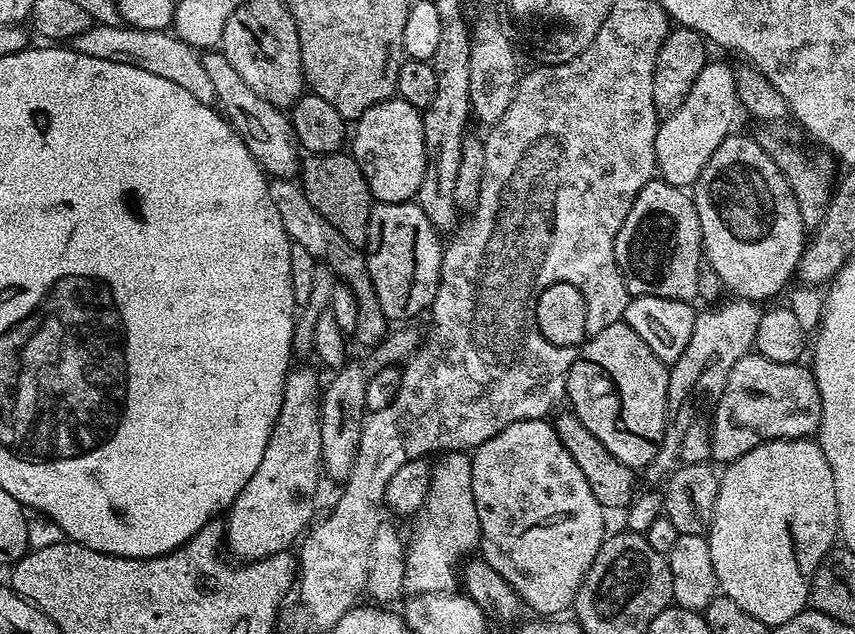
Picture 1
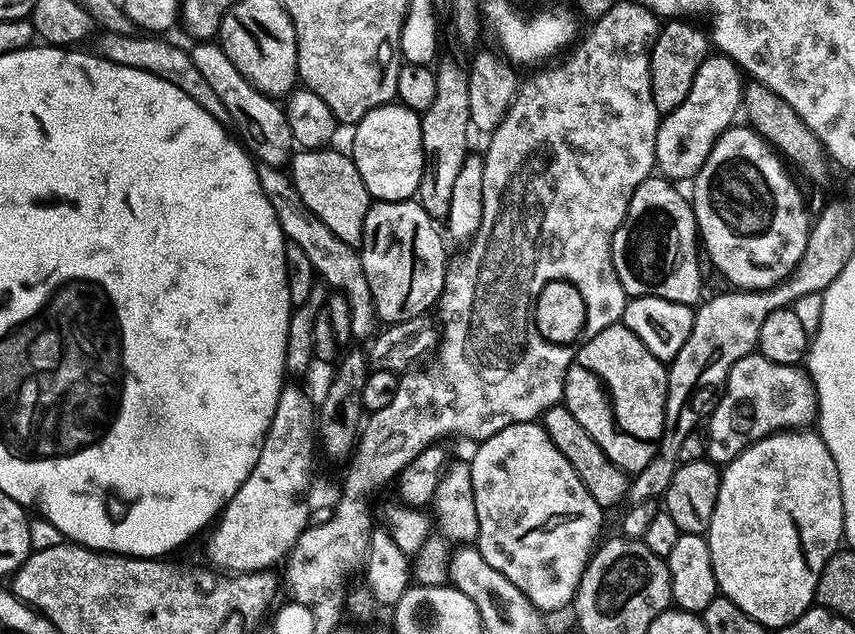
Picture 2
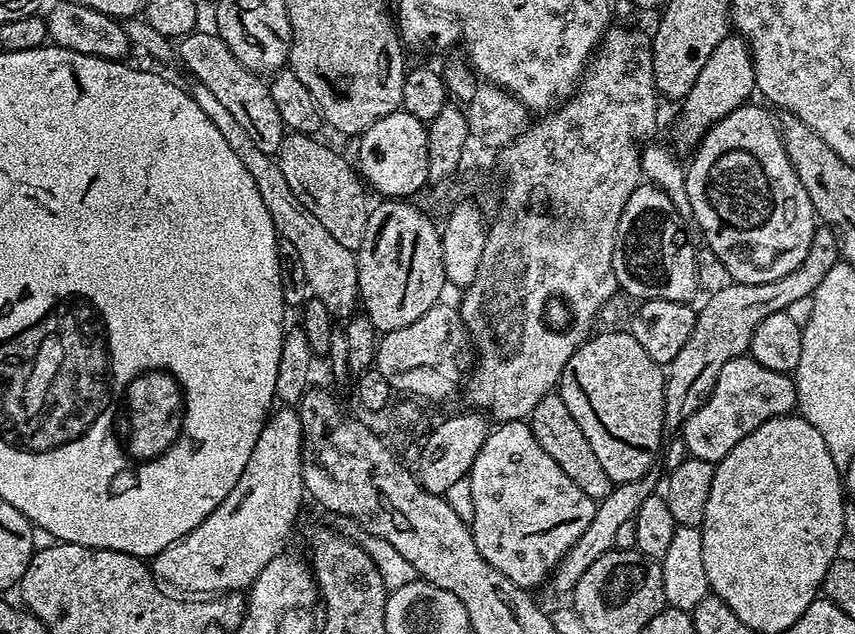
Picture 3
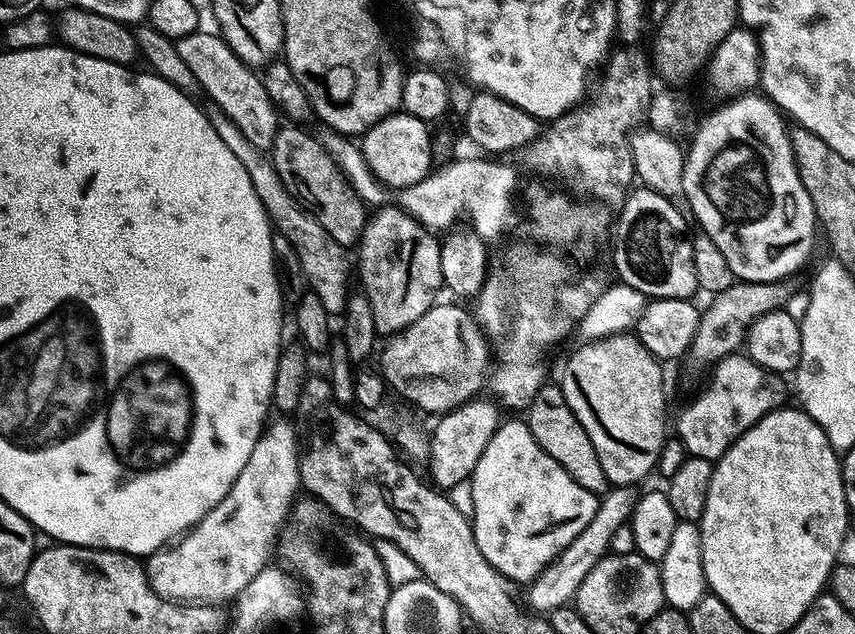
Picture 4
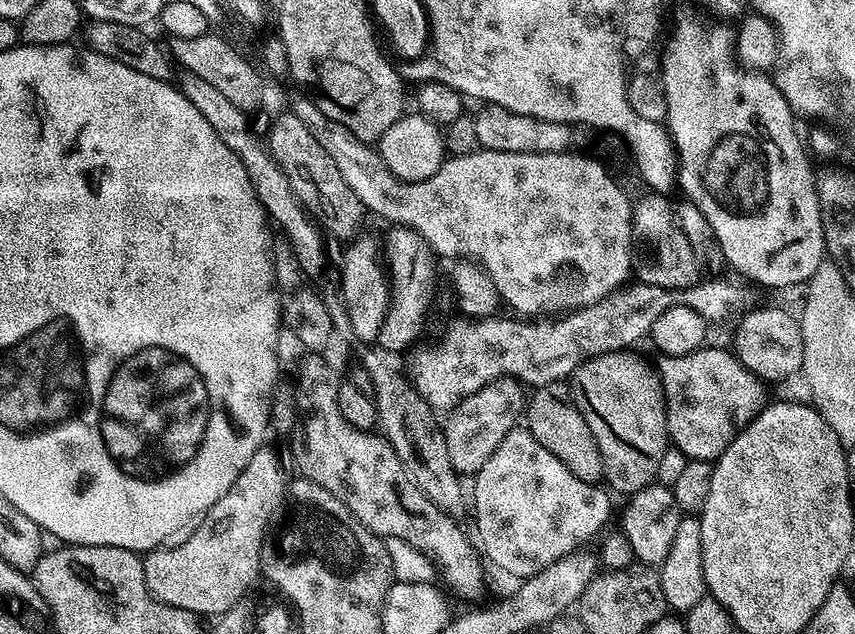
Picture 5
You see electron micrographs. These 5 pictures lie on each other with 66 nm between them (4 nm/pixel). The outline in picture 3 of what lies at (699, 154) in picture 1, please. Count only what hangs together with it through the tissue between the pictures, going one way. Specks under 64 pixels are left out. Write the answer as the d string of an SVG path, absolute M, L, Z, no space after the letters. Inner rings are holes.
M729 34L726 38L722 38L722 42L718 42L718 46L714 46L710 58L706 58L706 66L702 66L702 74L698 74L690 94L686 94L679 105L680 113L672 124L671 147L680 154L695 152L708 129L724 116L729 116L735 108L749 103L756 91L752 50L743 36Z

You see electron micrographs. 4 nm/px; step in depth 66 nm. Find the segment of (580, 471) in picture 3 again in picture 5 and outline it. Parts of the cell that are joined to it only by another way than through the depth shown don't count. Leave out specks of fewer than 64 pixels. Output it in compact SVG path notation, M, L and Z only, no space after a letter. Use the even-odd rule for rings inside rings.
M567 383L547 384L535 389L526 400L526 420L527 416L527 430L538 446L546 446L546 450L550 450L550 454L554 454L574 478L582 478L582 482L594 485L603 481L602 454L594 442L594 434L590 434L590 426L586 426L586 420L574 406Z

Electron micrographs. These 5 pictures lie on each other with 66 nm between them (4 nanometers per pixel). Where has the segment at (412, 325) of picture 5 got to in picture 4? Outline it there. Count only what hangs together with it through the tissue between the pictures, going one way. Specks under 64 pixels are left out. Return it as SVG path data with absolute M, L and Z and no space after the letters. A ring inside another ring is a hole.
M380 206L373 212L358 245L360 282L374 314L376 335L387 338L418 322L437 303L443 285L441 241L399 206Z

